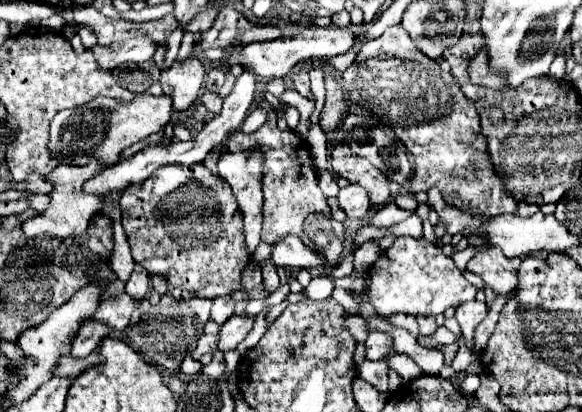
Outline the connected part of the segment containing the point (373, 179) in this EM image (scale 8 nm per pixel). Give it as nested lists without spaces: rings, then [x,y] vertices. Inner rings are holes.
[[[336,144],[332,148],[332,170],[346,178],[348,182],[360,184],[368,188],[370,200],[374,206],[382,206],[390,198],[390,188],[388,188],[388,178],[384,172],[380,172],[376,166],[372,166],[368,160],[356,156],[350,152],[348,144]]]

